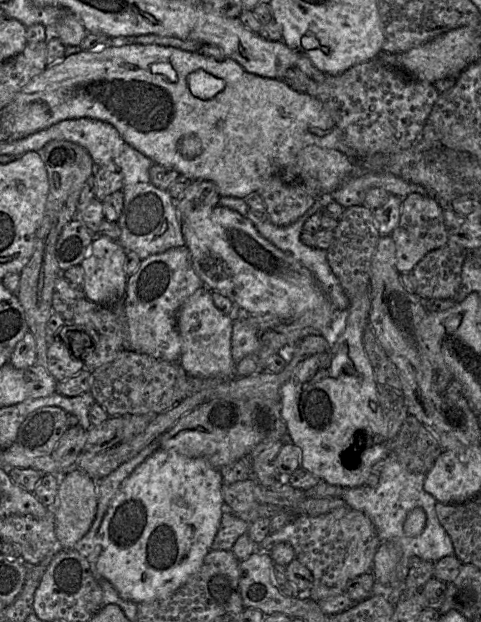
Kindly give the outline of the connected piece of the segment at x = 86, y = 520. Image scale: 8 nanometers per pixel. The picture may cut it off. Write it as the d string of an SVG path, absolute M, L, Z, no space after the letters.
M70 469L60 476L54 515L55 533L60 548L72 549L89 531L95 519L98 505L98 482L80 469Z

